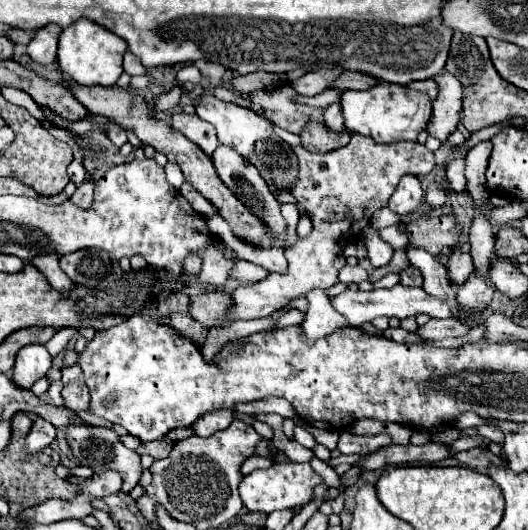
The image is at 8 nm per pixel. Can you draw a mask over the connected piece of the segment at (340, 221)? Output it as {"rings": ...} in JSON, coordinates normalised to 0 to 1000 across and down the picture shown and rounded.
{"rings":[[[665,253],[665,268],[653,279],[619,291],[574,287],[570,275],[559,275],[555,283],[566,298],[566,343],[555,351],[551,366],[581,392],[593,419],[593,442],[540,472],[547,506],[536,521],[509,517],[494,532],[464,536],[438,551],[441,574],[422,596],[422,615],[441,611],[445,604],[513,596],[517,589],[540,581],[551,566],[578,558],[589,543],[631,540],[642,509],[653,502],[650,464],[680,445],[676,438],[699,423],[710,396],[733,389],[759,332],[805,332],[824,313],[820,287],[813,287],[797,268],[714,272],[688,253]]]}

